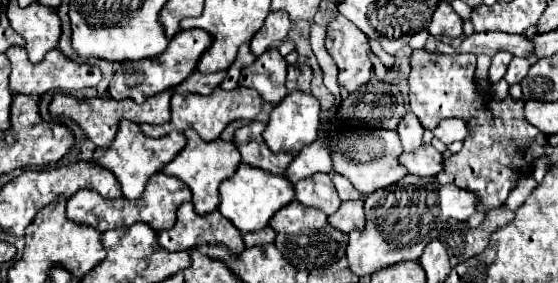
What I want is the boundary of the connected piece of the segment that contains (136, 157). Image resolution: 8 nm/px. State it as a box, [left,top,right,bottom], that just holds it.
[93,121,185,199]

